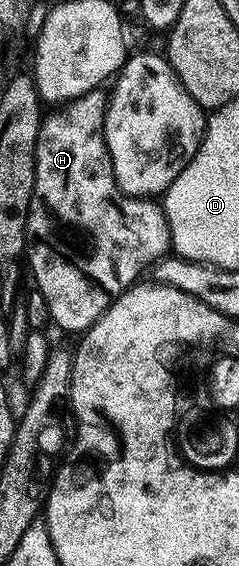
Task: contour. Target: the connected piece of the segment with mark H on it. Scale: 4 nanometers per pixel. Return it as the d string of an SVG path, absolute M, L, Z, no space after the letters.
M96 88L82 94L80 98L72 98L56 114L51 114L42 119L39 128L39 139L35 145L35 187L31 197L31 207L27 213L27 245L25 247L25 262L30 266L75 266L83 279L91 281L92 287L104 290L110 296L118 296L128 289L136 281L135 278L143 269L154 267L160 258L164 257L171 250L171 233L167 217L163 211L162 205L158 201L148 200L146 198L133 198L130 194L125 194L123 189L117 184L111 157L107 151L107 141L103 138L103 122L107 119L107 104L109 101L106 93L102 94L102 89Z

